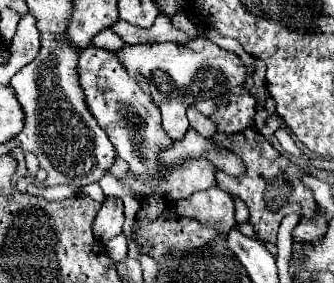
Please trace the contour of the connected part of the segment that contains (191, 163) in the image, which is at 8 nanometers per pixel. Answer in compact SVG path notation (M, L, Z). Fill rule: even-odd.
M207 158L187 160L185 166L173 170L165 182L159 184L159 192L169 200L181 200L197 190L209 190L217 184L217 166Z

